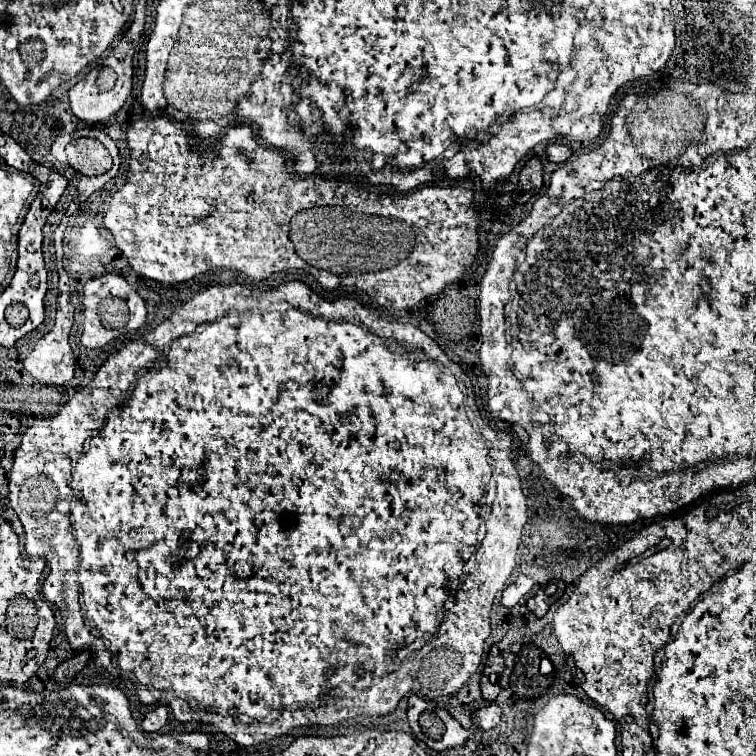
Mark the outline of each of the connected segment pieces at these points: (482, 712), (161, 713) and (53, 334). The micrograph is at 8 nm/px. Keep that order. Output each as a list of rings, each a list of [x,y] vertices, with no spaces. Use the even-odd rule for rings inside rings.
[[[490,703],[488,707],[482,707],[478,709],[474,715],[472,715],[472,723],[480,729],[492,729],[500,723],[500,707]]]
[[[158,705],[154,711],[150,711],[150,713],[144,717],[142,727],[144,727],[144,731],[154,733],[154,731],[158,731],[158,729],[164,727],[166,719],[168,719],[168,707],[166,707],[166,705]]]
[[[58,313],[54,319],[54,327],[46,333],[34,347],[34,351],[24,359],[24,367],[30,365],[28,371],[42,383],[64,385],[74,377],[74,353],[68,341],[72,323],[66,313]]]

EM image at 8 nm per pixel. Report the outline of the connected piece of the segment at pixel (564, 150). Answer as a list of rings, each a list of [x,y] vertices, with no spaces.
[[[548,145],[546,155],[554,163],[564,163],[564,161],[568,161],[572,157],[572,149],[568,145]]]

